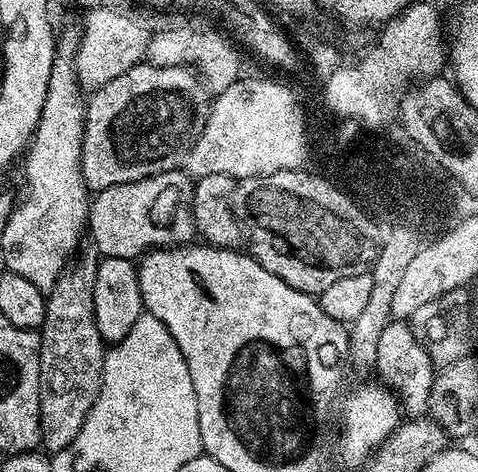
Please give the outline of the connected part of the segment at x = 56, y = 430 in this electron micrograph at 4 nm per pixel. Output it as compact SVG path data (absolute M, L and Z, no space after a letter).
M82 256L64 269L55 287L47 293L46 314L42 326L38 329L40 439L43 447L52 454L61 452L67 444L71 444L78 430L82 430L86 414L90 414L94 402L100 396L100 383L104 373L106 342L98 334L98 322L94 318L94 282L98 279L97 257Z

